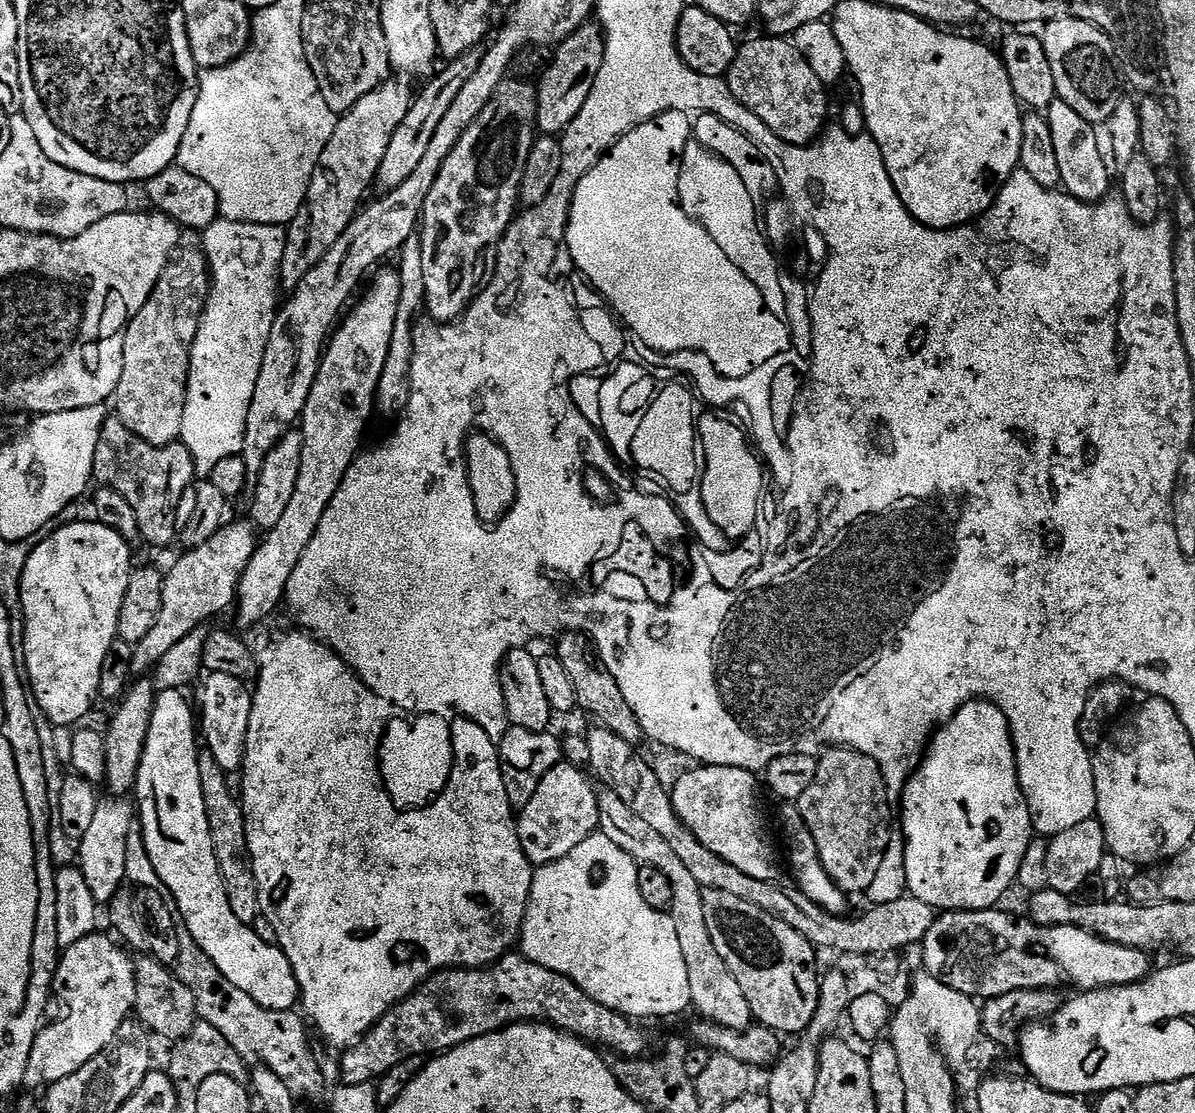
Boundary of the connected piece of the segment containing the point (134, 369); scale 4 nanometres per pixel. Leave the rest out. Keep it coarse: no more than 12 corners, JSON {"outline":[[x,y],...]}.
{"outline":[[157,286],[124,329],[114,412],[180,435],[204,286]]}

